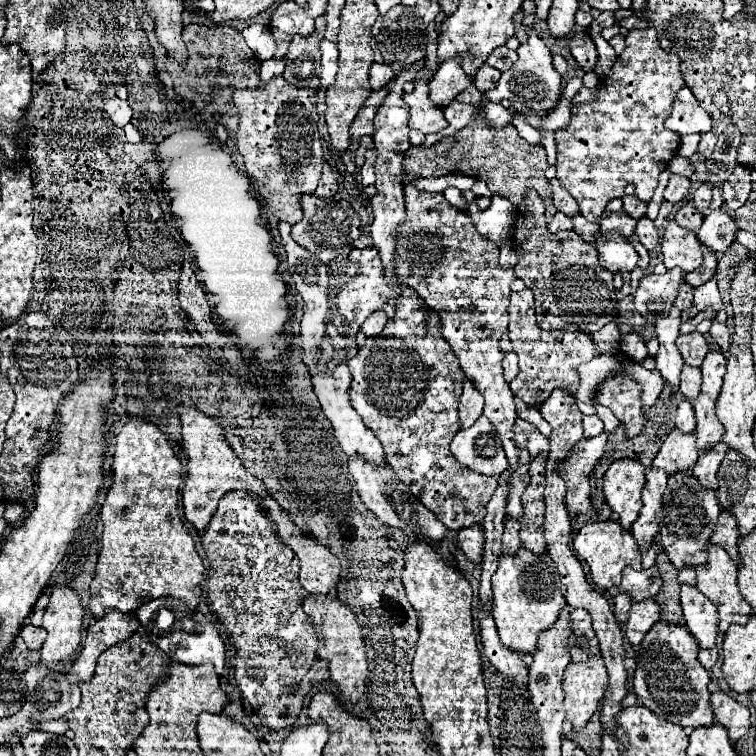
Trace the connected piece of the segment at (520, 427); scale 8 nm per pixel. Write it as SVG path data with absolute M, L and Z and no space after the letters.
M517 419L513 423L513 433L515 433L515 445L519 449L527 449L531 453L531 457L537 457L543 451L549 451L549 439L545 435L541 435L537 431L537 427L533 427L531 423Z

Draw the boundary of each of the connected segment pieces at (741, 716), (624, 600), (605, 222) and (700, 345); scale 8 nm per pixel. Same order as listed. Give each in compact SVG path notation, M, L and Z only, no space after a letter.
M717 691L711 695L711 707L715 721L721 723L729 731L731 743L741 739L749 731L749 709L741 703L737 703L733 697L729 697L723 691Z
M627 593L615 595L615 599L613 599L613 613L615 613L619 625L625 625L627 623L627 615L629 615L631 603L633 603L633 599Z
M603 211L601 219L599 219L601 231L609 233L609 231L619 231L625 237L629 237L635 231L635 219L631 219L625 211L619 213L611 213L611 211Z
M699 331L679 335L677 337L677 347L679 347L685 363L691 365L691 367L701 367L705 355L709 351L709 345L707 345L705 337Z

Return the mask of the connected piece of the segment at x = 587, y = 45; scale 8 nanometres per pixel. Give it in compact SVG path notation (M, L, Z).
M575 31L571 35L569 47L571 47L571 53L573 53L575 61L583 67L583 71L587 71L587 73L595 71L595 65L597 65L597 47L591 41L587 31Z

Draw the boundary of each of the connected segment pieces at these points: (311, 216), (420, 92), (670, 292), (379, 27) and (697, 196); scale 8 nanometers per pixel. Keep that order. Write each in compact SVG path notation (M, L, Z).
M303 195L301 205L303 219L293 225L291 237L309 253L317 255L317 259L321 259L323 263L329 263L339 255L349 255L353 241L361 235L361 221L351 205L345 199L319 199L315 195Z
M419 81L411 93L403 95L405 103L409 105L411 117L409 117L409 127L419 129L421 133L439 133L443 131L449 123L443 117L443 109L433 105L429 99L429 85L425 81Z
M671 269L665 275L647 275L639 281L635 291L635 309L649 323L655 323L661 315L667 315L675 297L677 287L683 281L681 269Z
M395 5L389 13L379 15L373 25L373 37L371 47L375 51L375 61L389 65L395 73L409 69L415 61L421 61L425 57L425 45L427 45L427 33L421 17L417 15L415 7Z
M701 183L695 193L693 193L693 203L699 213L707 213L709 203L711 203L711 187L707 183Z

